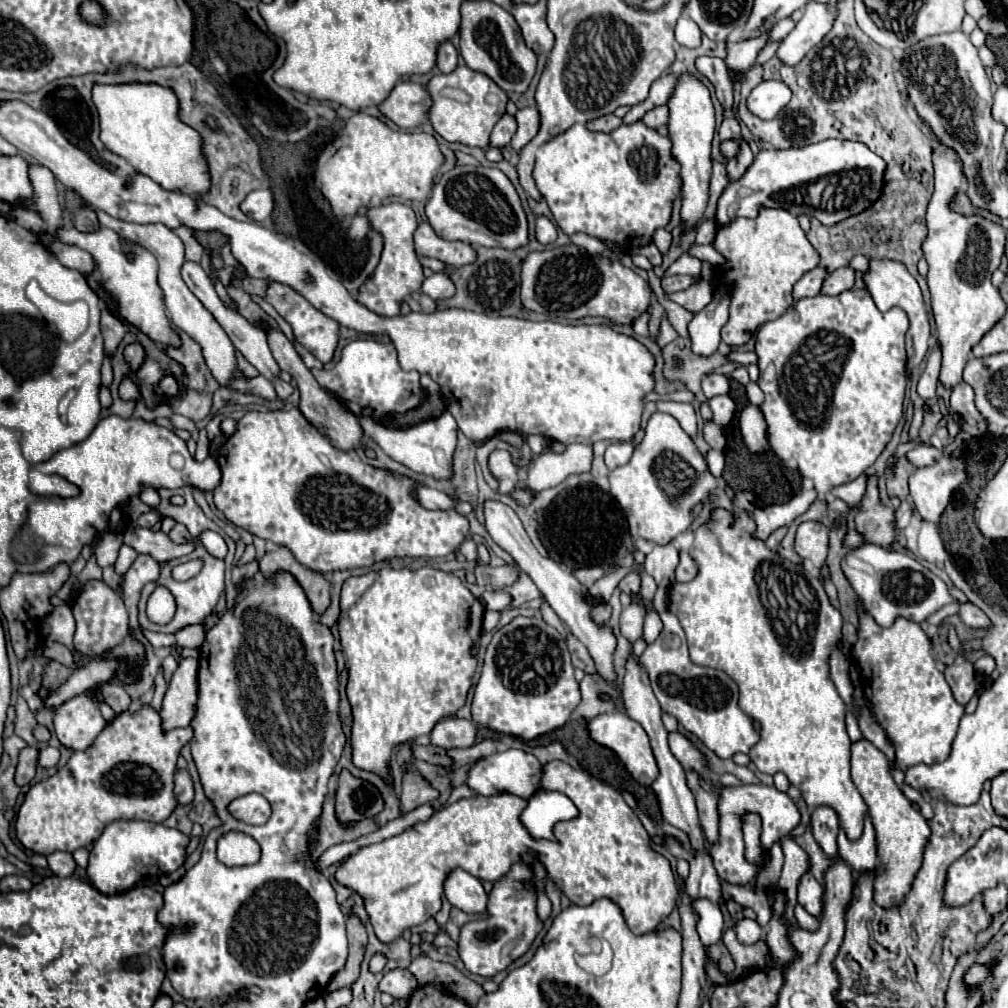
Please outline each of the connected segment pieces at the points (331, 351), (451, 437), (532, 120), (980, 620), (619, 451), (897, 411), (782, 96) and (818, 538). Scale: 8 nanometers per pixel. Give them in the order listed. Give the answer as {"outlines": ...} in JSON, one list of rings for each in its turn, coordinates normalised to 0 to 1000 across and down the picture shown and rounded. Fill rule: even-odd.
{"outlines":[[[[273,278],[265,280],[263,298],[289,323],[293,339],[297,339],[305,349],[309,349],[320,361],[324,361],[332,355],[332,349],[334,349],[334,343],[336,343],[336,321],[332,321],[332,317],[328,317],[326,313],[320,313],[320,310],[313,308],[313,304],[305,296],[301,296],[293,286],[279,282],[279,280],[273,280]]],[[[445,407],[438,409],[436,413],[432,413],[428,417],[416,419],[408,425],[398,425],[398,427],[382,425],[366,413],[358,413],[356,417],[358,417],[362,433],[370,435],[380,444],[380,448],[386,450],[390,456],[402,460],[410,468],[428,470],[432,474],[445,474],[447,472],[447,452],[449,452],[449,446],[453,440],[453,419]]],[[[517,107],[517,109],[513,109],[511,117],[513,117],[513,131],[511,131],[509,139],[507,139],[507,147],[511,151],[515,151],[535,131],[537,117],[535,117],[535,109],[533,107]]],[[[963,597],[953,599],[951,613],[953,613],[953,615],[959,619],[959,621],[963,621],[965,625],[969,625],[969,627],[985,621],[985,617],[981,615],[981,611],[979,611],[979,609],[977,609],[973,603],[969,603],[967,599],[963,599]]],[[[634,427],[628,433],[626,438],[608,438],[608,440],[604,440],[602,446],[600,446],[600,460],[602,460],[602,464],[604,466],[610,466],[610,464],[622,460],[626,456],[626,452],[628,452],[630,444],[636,440],[638,433],[640,433],[640,429]]],[[[862,288],[795,296],[777,313],[753,325],[749,349],[755,369],[753,383],[759,389],[755,409],[763,423],[763,440],[775,456],[791,454],[795,470],[826,470],[824,478],[811,478],[813,496],[818,496],[824,484],[848,476],[866,462],[896,415],[900,325],[900,312],[896,308],[872,310]]],[[[759,79],[745,91],[745,95],[741,97],[741,105],[749,115],[765,119],[783,99],[785,87],[777,79]]],[[[795,518],[789,532],[789,548],[814,563],[822,548],[822,524],[814,518]]]]}

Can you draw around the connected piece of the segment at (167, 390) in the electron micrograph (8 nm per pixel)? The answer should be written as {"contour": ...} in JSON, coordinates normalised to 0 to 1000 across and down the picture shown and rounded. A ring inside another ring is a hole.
{"contour":[[[166,371],[166,373],[162,373],[160,379],[156,381],[154,389],[156,389],[158,393],[170,393],[170,395],[174,395],[174,393],[178,393],[178,381],[176,381],[176,377],[174,377],[170,371]]]}

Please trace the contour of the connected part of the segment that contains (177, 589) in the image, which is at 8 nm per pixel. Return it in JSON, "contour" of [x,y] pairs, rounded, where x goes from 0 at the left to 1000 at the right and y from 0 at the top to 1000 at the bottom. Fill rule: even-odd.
{"contour":[[[195,542],[195,544],[191,546],[191,550],[188,550],[188,552],[180,552],[180,554],[174,554],[174,556],[164,558],[156,579],[162,579],[162,581],[166,581],[166,583],[172,587],[174,597],[176,597],[176,609],[174,609],[172,617],[168,617],[166,621],[154,621],[152,617],[148,617],[148,613],[144,611],[144,595],[148,593],[148,589],[150,589],[150,587],[154,585],[154,581],[156,581],[154,577],[148,577],[148,579],[142,581],[140,593],[138,593],[138,619],[140,619],[142,623],[146,623],[146,625],[152,625],[152,627],[170,629],[170,627],[176,627],[178,623],[182,623],[182,621],[186,621],[186,619],[195,619],[195,617],[199,617],[199,615],[213,603],[215,595],[219,593],[219,589],[221,589],[221,585],[223,585],[223,575],[221,575],[221,571],[223,571],[223,560],[221,560],[221,556],[209,552],[201,542]],[[189,554],[203,554],[203,563],[201,563],[193,573],[189,573],[189,575],[186,575],[186,577],[176,577],[176,575],[172,575],[172,573],[170,573],[170,563],[172,563],[174,560],[186,558],[186,556],[189,556]]]}

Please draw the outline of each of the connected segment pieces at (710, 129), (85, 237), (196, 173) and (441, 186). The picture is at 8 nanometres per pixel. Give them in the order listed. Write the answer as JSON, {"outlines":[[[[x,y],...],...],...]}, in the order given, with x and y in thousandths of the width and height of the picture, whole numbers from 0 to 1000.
{"outlines":[[[[688,75],[674,77],[670,91],[664,99],[664,135],[668,141],[668,155],[676,163],[678,175],[678,206],[676,216],[680,224],[688,224],[697,216],[701,204],[701,183],[705,175],[705,137],[709,131],[709,111],[703,89]]],[[[64,212],[66,216],[66,222],[64,224],[70,224],[70,226],[63,226],[57,230],[57,236],[64,242],[74,242],[82,248],[86,248],[94,260],[96,260],[96,270],[100,272],[102,276],[102,284],[108,292],[112,292],[112,296],[116,298],[116,306],[118,306],[118,312],[130,319],[132,323],[136,323],[140,329],[144,329],[150,337],[154,337],[156,341],[160,343],[178,343],[178,335],[174,331],[174,327],[170,325],[170,319],[164,312],[164,302],[162,302],[162,292],[158,288],[158,282],[156,282],[156,258],[142,246],[138,244],[132,244],[132,262],[126,258],[124,254],[124,248],[120,244],[120,238],[116,234],[114,228],[110,226],[98,226],[96,230],[92,232],[82,232],[82,230],[76,230],[68,218],[68,214]]],[[[124,81],[124,83],[92,83],[92,103],[98,111],[98,137],[104,147],[118,157],[126,159],[136,173],[154,177],[160,187],[168,190],[184,190],[186,194],[197,198],[209,188],[207,163],[201,151],[199,133],[180,119],[178,97],[172,87],[154,81]]],[[[451,165],[430,185],[422,212],[436,234],[443,238],[457,238],[467,244],[495,244],[503,248],[513,248],[525,240],[525,222],[517,196],[495,167]]]]}

